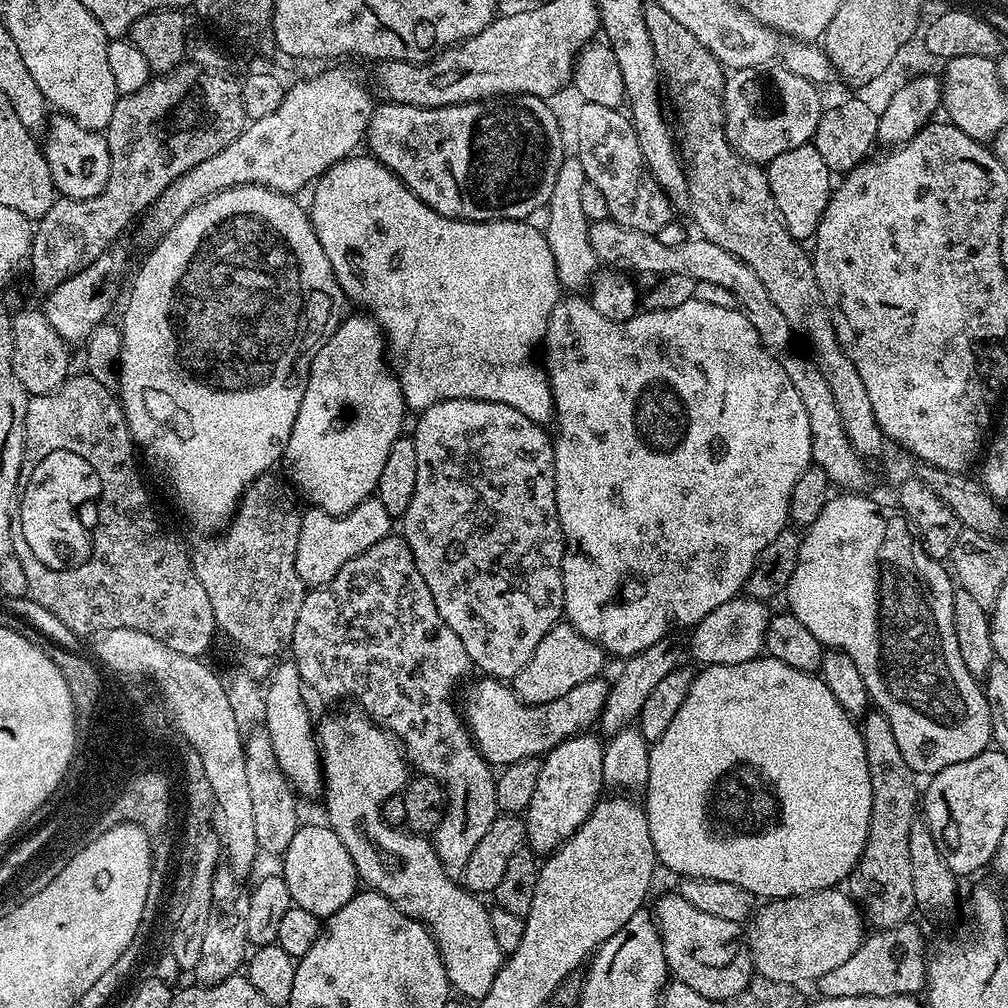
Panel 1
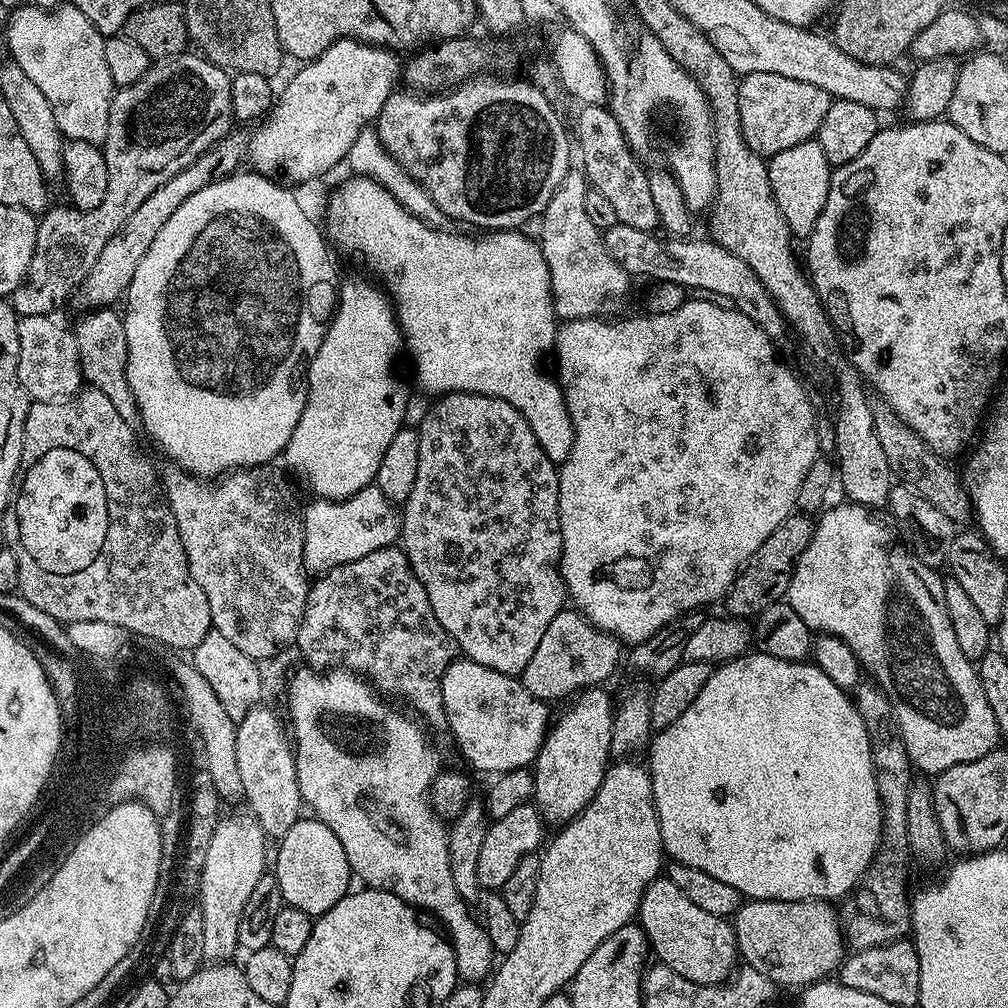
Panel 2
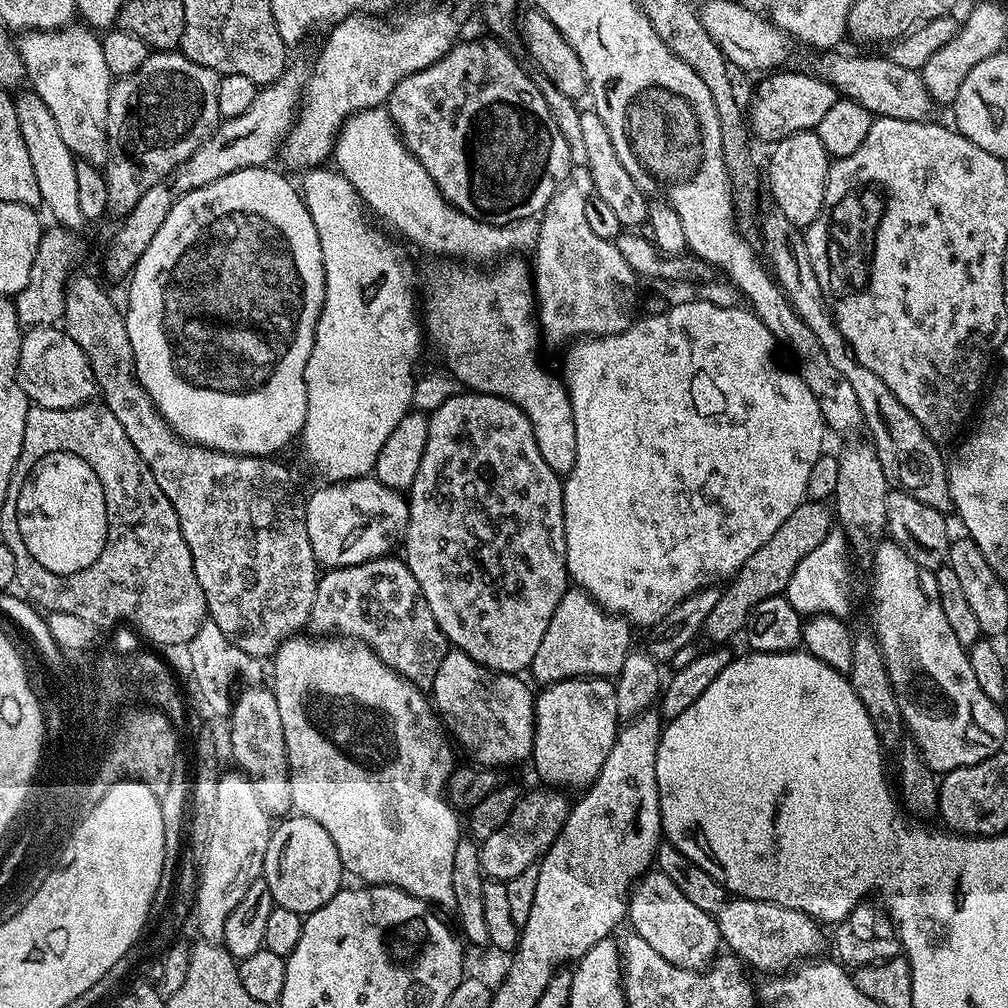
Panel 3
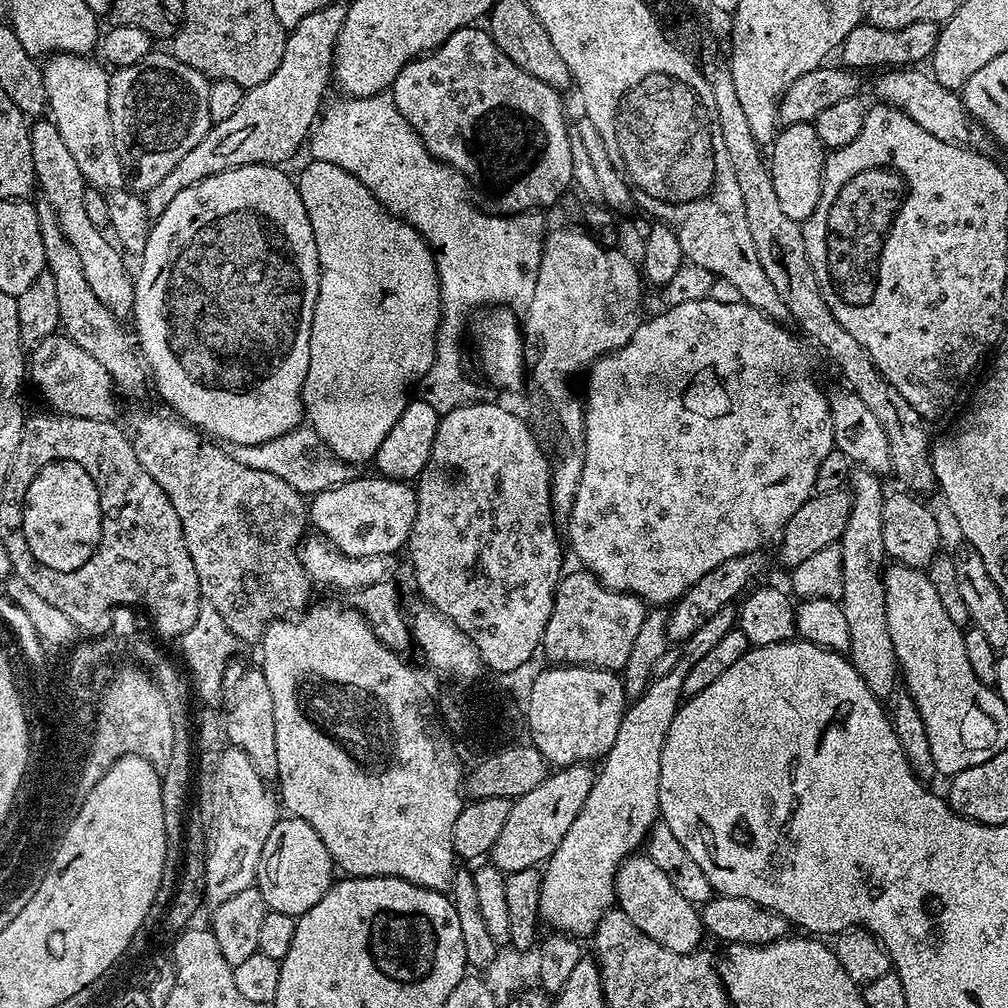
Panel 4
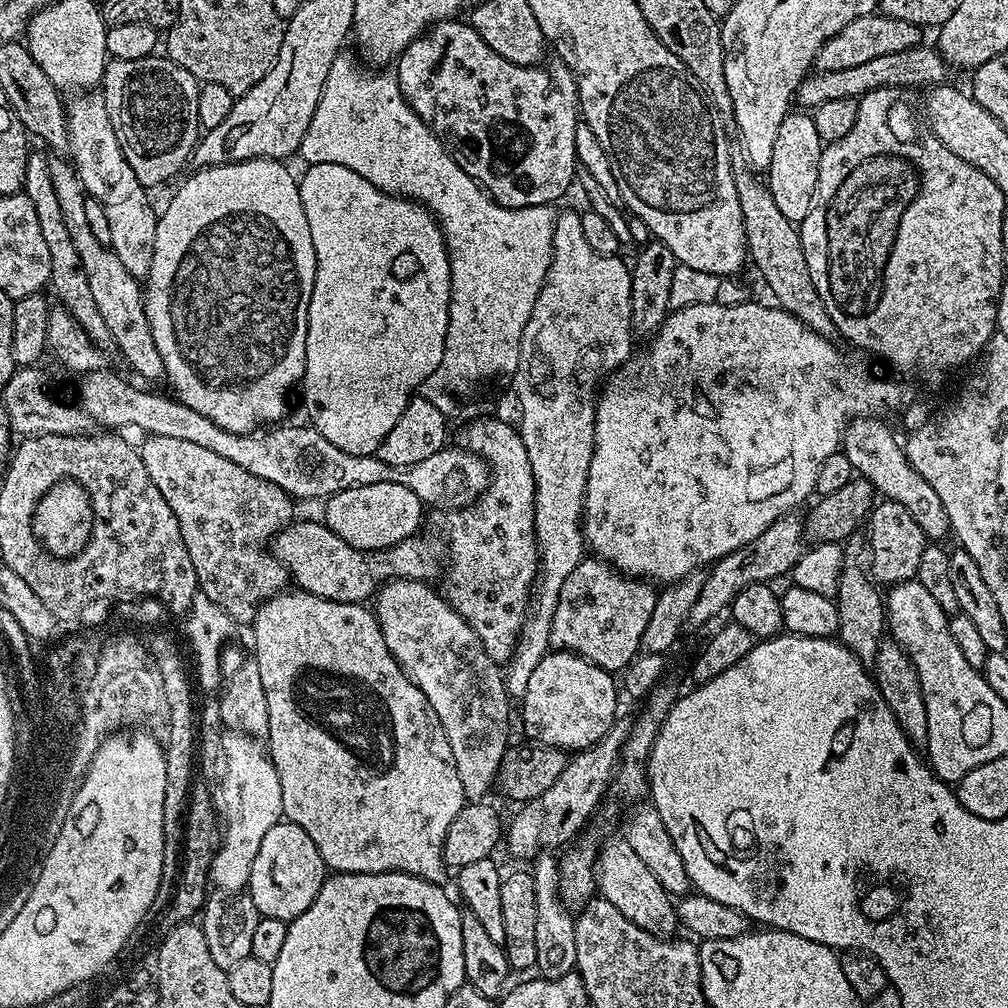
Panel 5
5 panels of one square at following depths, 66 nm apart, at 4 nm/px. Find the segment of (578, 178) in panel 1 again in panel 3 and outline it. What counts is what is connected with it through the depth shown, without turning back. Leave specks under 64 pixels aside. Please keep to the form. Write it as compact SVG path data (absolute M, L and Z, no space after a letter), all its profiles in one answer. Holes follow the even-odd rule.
M565 182L539 217L534 257L534 291L538 323L545 341L567 345L589 334L606 336L626 330L637 319L636 271L618 254L615 243L598 238L586 222L588 196L578 185Z

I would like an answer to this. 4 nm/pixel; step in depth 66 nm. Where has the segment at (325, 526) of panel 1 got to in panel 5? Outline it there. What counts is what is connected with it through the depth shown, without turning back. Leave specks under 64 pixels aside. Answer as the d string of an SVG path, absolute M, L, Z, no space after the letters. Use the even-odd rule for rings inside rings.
M379 482L373 485L354 485L340 493L329 496L323 505L323 523L328 525L342 542L363 552L377 552L394 546L406 538L417 535L420 515L426 511L414 490L394 482Z

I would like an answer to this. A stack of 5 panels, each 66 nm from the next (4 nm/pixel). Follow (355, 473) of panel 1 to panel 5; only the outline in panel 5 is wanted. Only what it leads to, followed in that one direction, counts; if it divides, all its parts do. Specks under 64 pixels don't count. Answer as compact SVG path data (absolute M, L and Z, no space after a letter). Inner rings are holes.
M322 162L321 164L309 164L303 169L304 177L299 177L300 197L302 198L302 210L306 214L306 222L310 222L310 238L314 242L314 250L316 251L316 277L314 278L314 290L310 294L310 310L308 311L308 329L306 330L306 362L304 363L304 374L302 377L302 388L304 384L304 404L308 407L307 418L310 424L321 432L322 437L332 442L340 451L346 451L352 455L373 455L378 450L378 446L382 442L382 438L386 438L386 434L390 434L390 430L394 427L394 422L398 422L398 418L402 418L402 410L406 410L406 406L412 400L414 393L420 389L422 382L426 382L426 378L430 374L434 374L434 370L438 370L438 362L442 362L442 350L446 342L446 326L448 325L448 307L452 301L452 291L450 290L450 264L448 262L448 251L444 245L444 235L440 233L440 228L436 224L436 220L423 208L421 204L414 200L405 200L403 196L392 196L389 192L378 190L378 186L374 186L370 182L366 182L366 178L362 178L358 174L354 174L354 170L346 170L346 166L334 166L330 162Z

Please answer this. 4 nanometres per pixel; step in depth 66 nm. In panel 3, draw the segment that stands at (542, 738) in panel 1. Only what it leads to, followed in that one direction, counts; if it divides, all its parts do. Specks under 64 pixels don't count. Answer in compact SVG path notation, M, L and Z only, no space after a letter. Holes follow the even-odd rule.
M449 650L442 658L442 666L434 674L430 699L451 739L460 743L477 765L500 770L503 764L531 757L536 705L534 692L520 679L511 672L492 672L459 650Z

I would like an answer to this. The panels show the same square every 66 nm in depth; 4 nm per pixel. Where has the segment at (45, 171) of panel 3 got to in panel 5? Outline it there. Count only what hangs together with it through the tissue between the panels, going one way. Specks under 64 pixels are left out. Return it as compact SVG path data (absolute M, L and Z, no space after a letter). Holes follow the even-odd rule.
M55 159L50 162L50 166L54 194L57 195L66 230L69 231L70 240L78 251L78 258L81 259L94 302L105 319L107 329L110 330L113 345L118 346L125 360L138 375L146 380L161 379L164 363L157 347L154 346L153 332L150 330L149 319L146 318L141 281L128 272L110 246L104 246L93 235L90 224L86 222L85 202L88 196L76 175L75 167L69 161Z

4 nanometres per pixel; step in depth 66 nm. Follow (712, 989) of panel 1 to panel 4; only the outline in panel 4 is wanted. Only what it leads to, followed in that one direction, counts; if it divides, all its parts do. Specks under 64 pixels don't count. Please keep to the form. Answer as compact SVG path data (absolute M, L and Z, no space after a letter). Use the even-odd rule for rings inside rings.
M643 855L629 856L616 871L615 903L638 931L674 954L697 951L701 947L700 939L706 936L697 905L686 902L686 898L674 890L670 878Z

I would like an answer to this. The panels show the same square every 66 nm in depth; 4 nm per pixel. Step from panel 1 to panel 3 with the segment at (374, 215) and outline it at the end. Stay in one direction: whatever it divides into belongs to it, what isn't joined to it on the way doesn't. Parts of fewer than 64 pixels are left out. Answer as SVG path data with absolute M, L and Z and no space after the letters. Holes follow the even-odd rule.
M504 258L495 266L489 267L487 270L472 270L476 272L467 272L467 267L461 266L459 263L449 263L449 268L444 268L436 276L436 281L428 288L428 313L425 311L422 316L422 324L426 329L426 336L429 341L436 343L436 348L440 351L442 359L448 363L447 371L451 373L457 381L458 379L464 383L465 389L473 392L485 392L487 396L497 396L503 400L509 400L514 406L518 406L526 414L526 418L530 422L530 426L534 430L534 442L538 442L538 450L542 450L542 458L546 462L546 466L550 466L550 470L554 470L557 476L563 478L568 475L574 464L574 458L578 456L578 434L574 426L574 410L572 403L568 397L568 390L564 387L559 375L551 376L546 369L540 365L540 344L542 345L542 329L538 323L538 305L536 303L536 293L534 291L534 272L524 258Z

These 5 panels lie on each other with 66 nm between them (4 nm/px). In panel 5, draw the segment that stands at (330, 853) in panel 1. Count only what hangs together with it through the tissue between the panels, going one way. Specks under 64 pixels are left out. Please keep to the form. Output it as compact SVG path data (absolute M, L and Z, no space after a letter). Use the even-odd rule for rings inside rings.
M281 822L266 830L258 858L250 866L250 878L246 894L254 902L261 916L278 918L291 922L298 918L318 898L318 890L326 879L326 865L318 846L302 826Z

